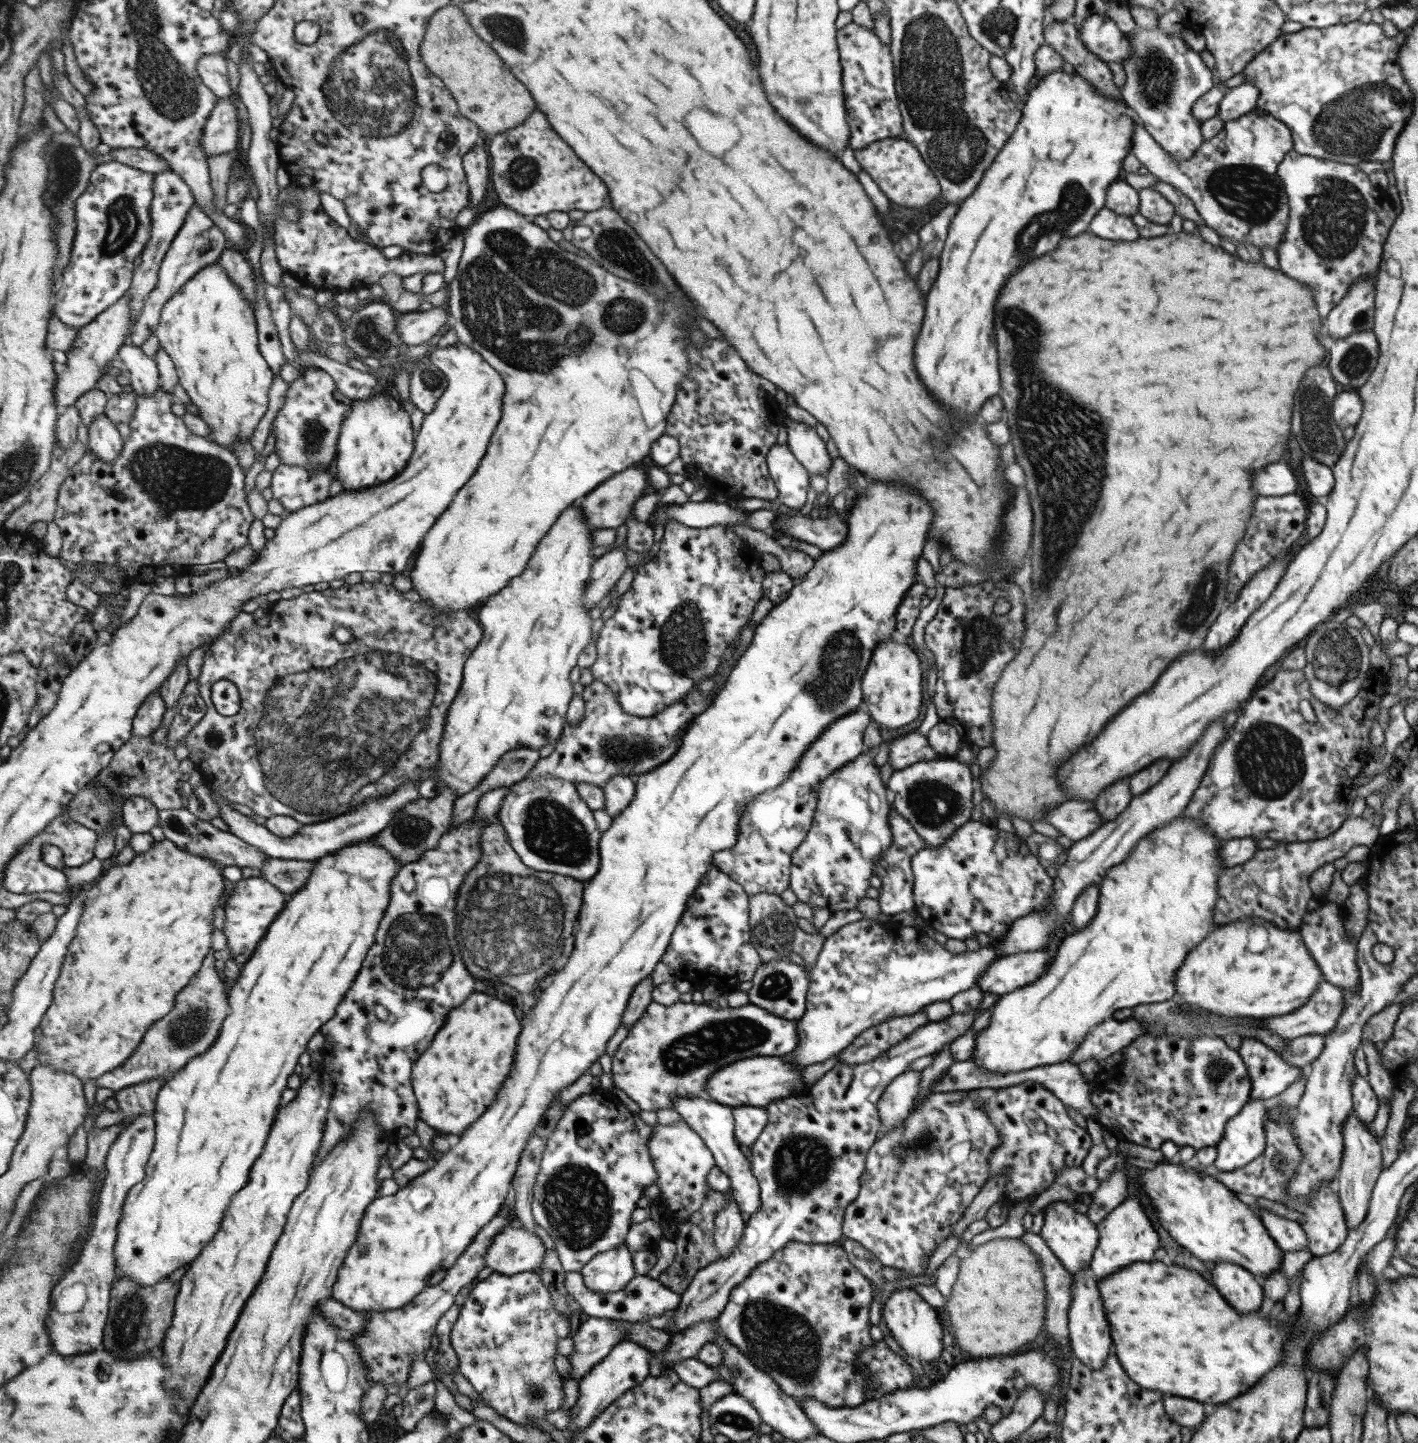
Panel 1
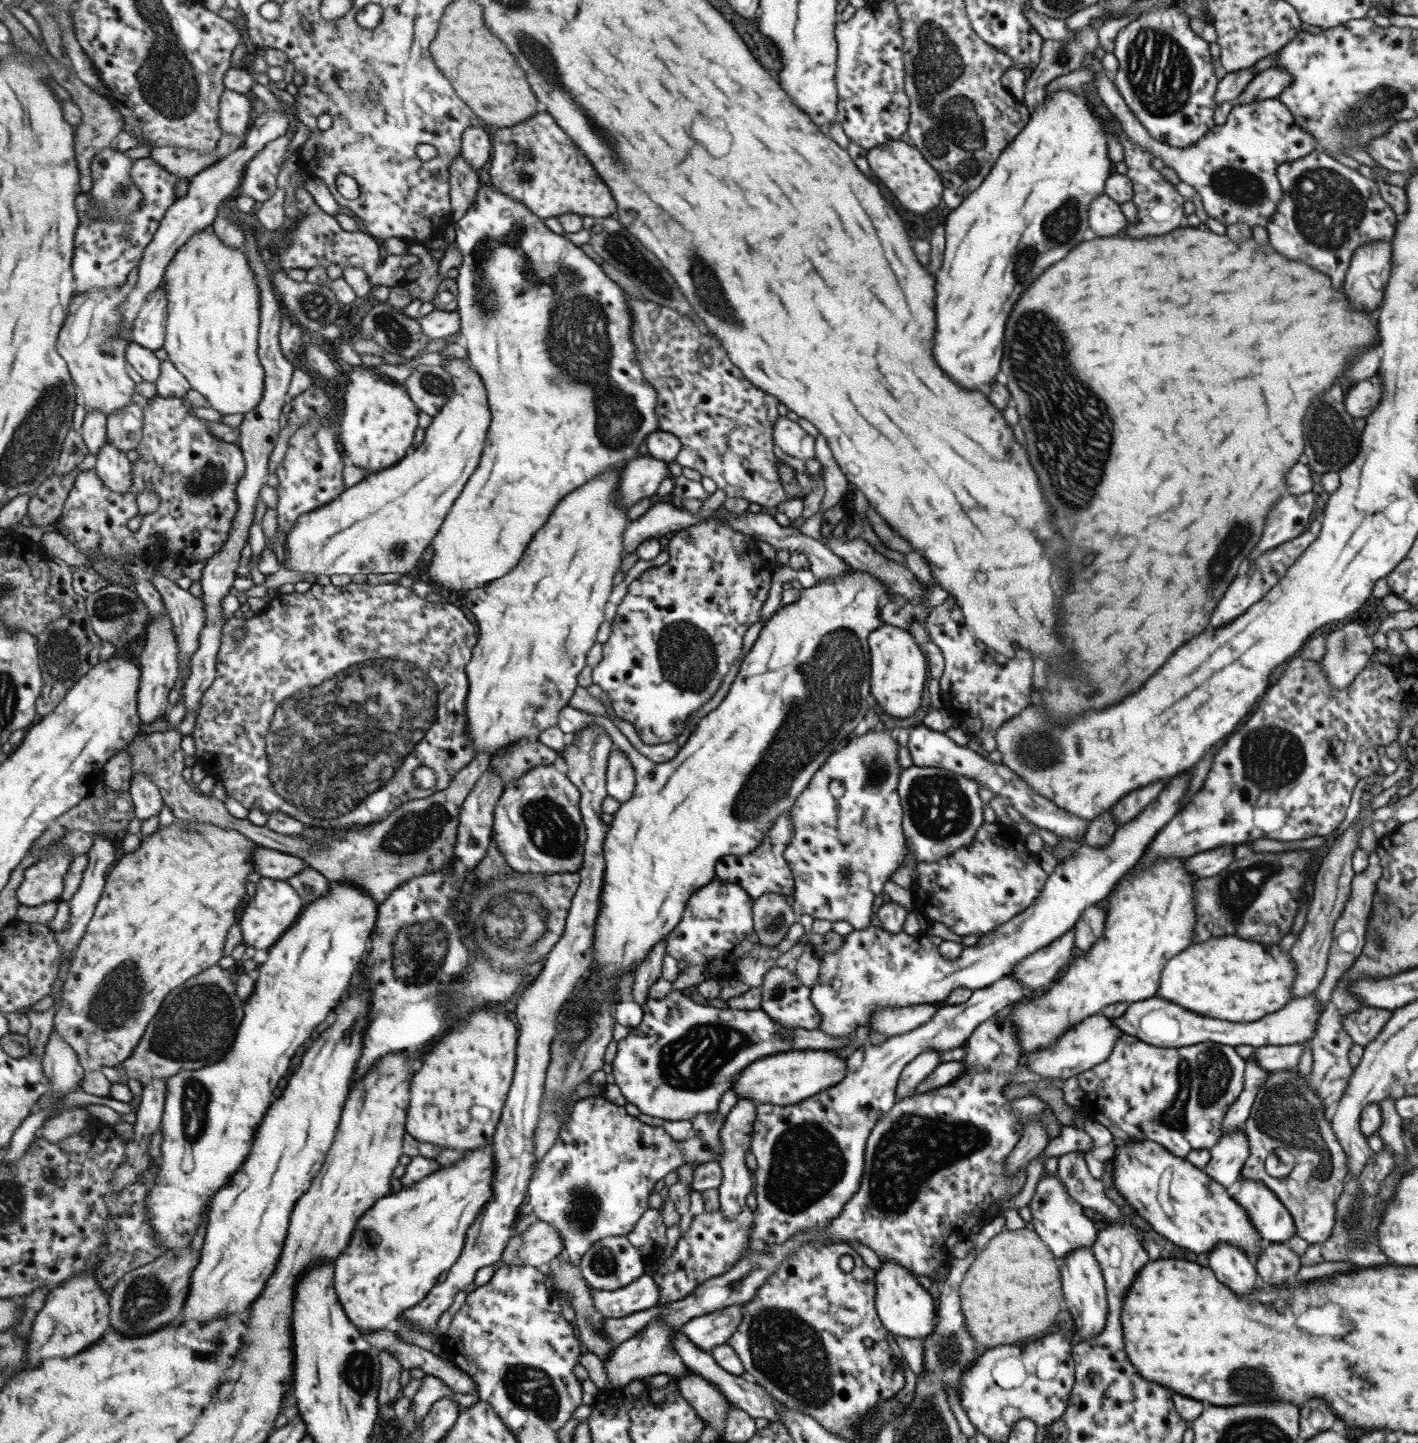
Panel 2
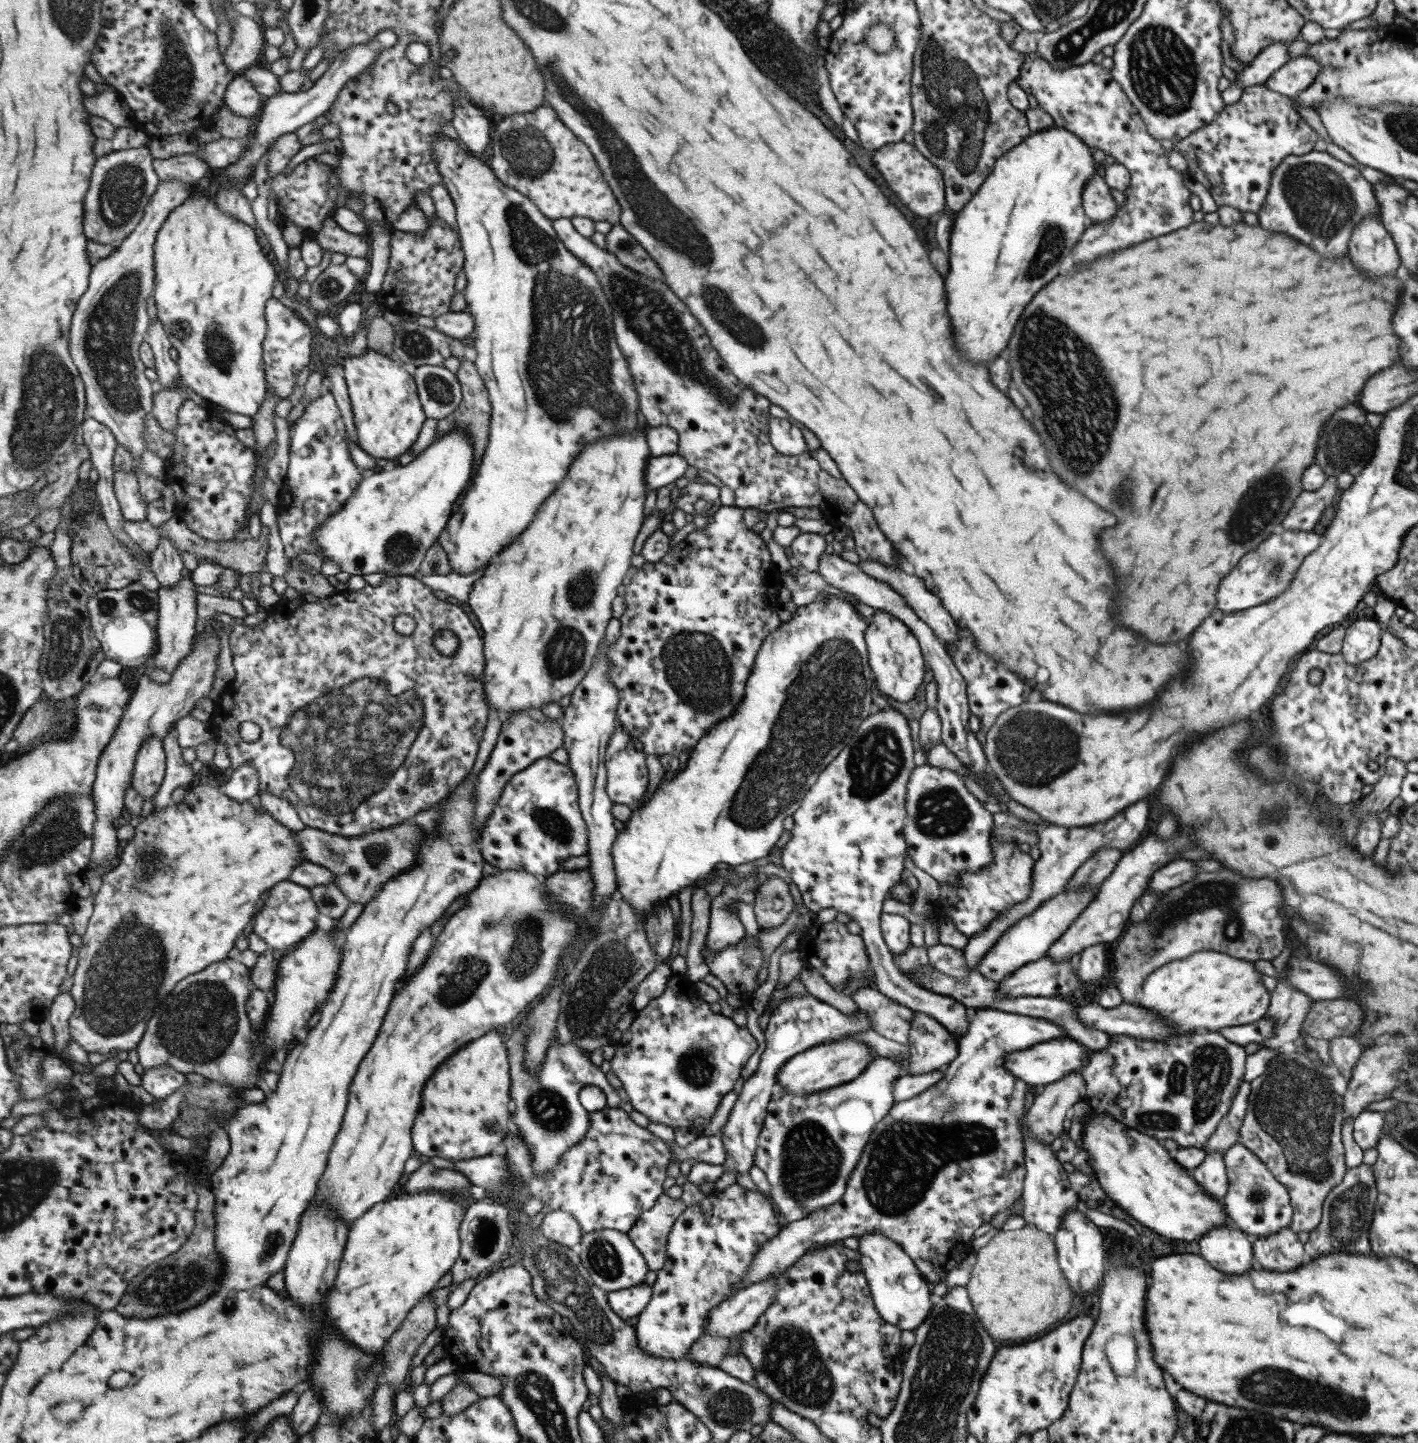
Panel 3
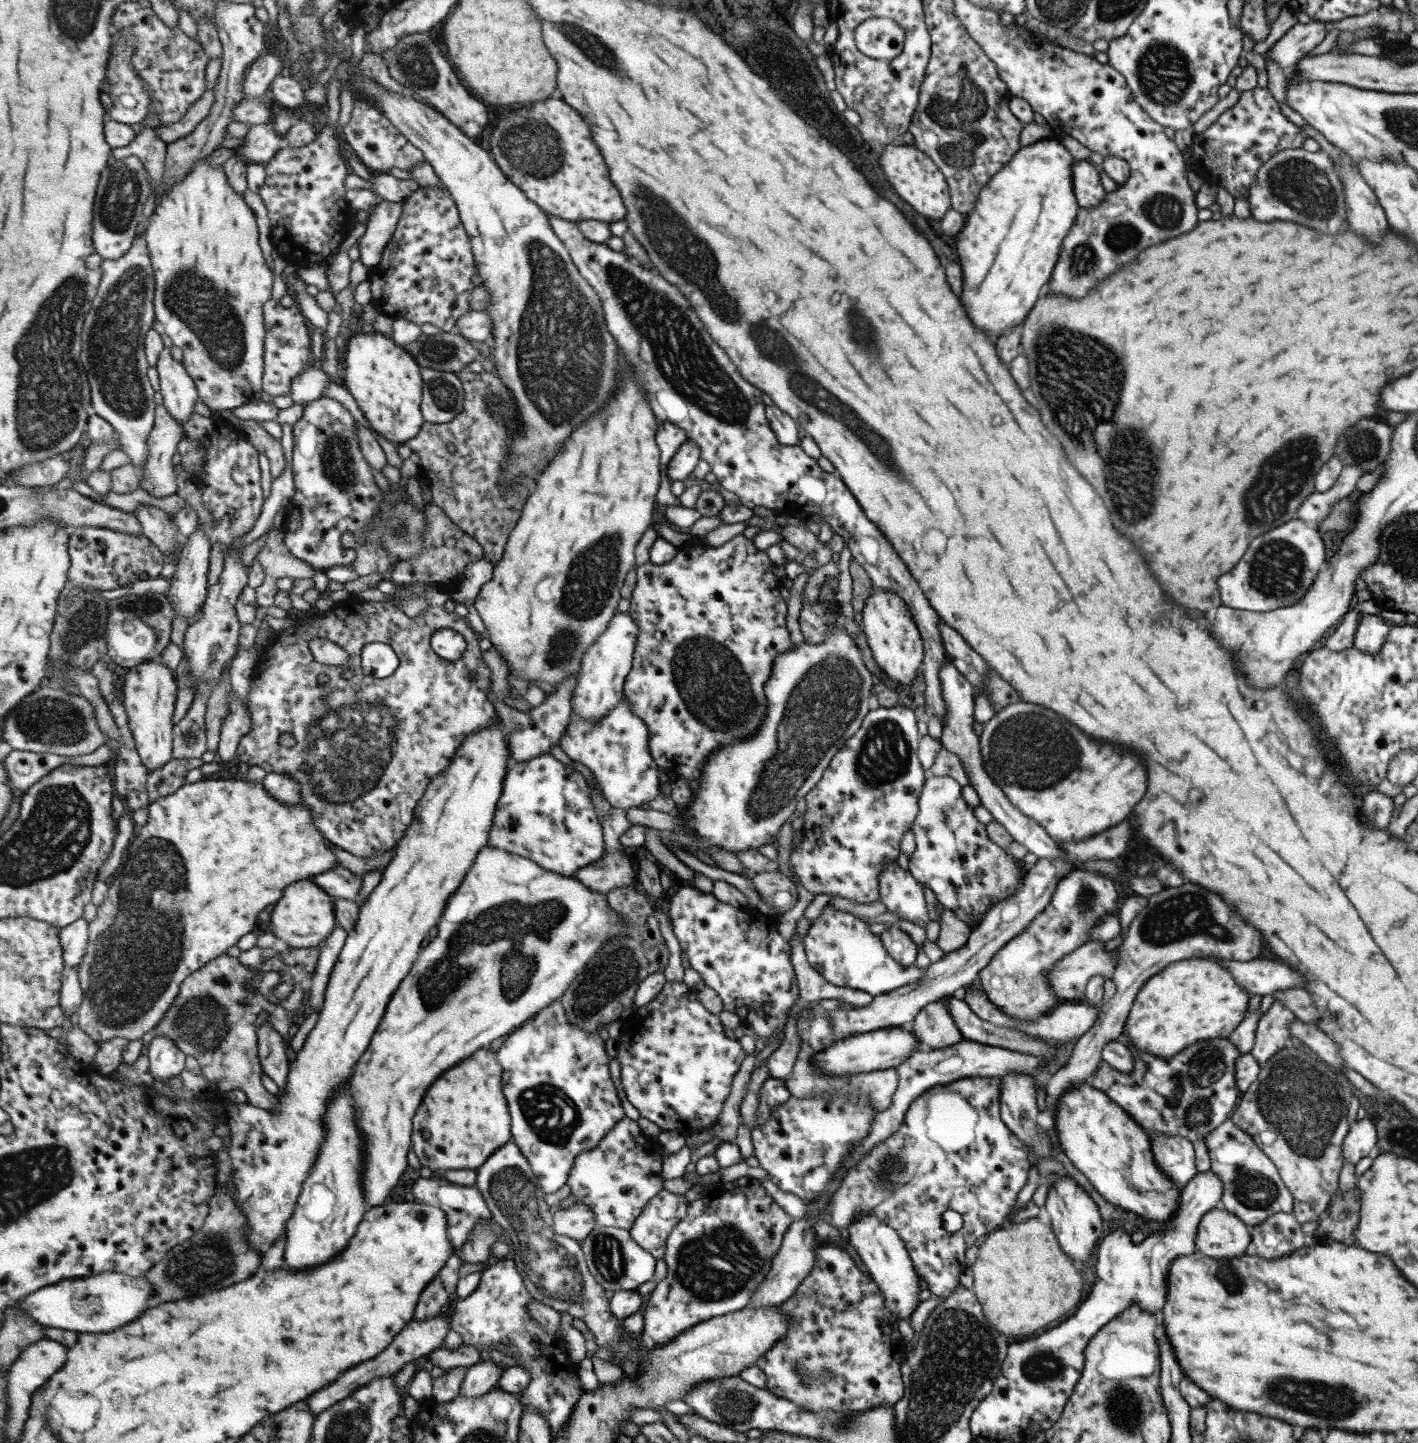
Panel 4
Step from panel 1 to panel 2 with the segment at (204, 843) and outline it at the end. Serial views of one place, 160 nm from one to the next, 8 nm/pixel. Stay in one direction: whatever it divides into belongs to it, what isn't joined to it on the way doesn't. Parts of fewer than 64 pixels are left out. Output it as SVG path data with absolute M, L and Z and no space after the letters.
M264 846L257 847L252 857L255 858L256 872L259 876L285 882L295 874L299 874L307 864L298 856Z

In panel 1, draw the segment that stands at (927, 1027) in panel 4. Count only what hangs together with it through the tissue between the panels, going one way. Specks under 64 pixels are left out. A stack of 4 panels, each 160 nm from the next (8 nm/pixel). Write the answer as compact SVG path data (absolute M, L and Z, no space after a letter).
M903 1071L883 1090L877 1100L877 1115L881 1120L881 1131L887 1131L905 1121L913 1108L913 1100L919 1092L919 1071Z

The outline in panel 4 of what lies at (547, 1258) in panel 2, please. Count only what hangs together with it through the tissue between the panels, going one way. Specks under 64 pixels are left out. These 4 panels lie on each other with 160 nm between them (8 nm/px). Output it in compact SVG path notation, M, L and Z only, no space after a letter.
M574 1204L573 1206L561 1209L554 1213L555 1224L553 1231L563 1236L568 1236L581 1243L599 1225L597 1215L587 1204Z

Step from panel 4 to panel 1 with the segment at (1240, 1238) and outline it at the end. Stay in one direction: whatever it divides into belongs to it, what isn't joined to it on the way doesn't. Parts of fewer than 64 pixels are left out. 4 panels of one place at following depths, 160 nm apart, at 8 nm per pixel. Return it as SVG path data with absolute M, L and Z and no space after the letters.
M1215 1262L1211 1280L1215 1290L1239 1314L1253 1312L1261 1306L1262 1285L1253 1274L1241 1266L1232 1262Z

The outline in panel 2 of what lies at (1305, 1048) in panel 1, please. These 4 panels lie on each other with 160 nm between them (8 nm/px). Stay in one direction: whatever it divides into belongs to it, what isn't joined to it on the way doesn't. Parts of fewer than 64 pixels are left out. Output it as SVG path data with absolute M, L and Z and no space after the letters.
M1303 1043L1261 1046L1250 1052L1253 1054L1255 1062L1267 1069L1268 1072L1281 1069L1287 1070L1297 1065L1299 1056L1303 1054Z

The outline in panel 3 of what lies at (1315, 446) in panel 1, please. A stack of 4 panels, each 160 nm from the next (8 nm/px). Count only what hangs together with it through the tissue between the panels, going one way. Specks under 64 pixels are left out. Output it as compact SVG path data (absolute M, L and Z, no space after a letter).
M1345 404L1341 410L1333 412L1333 420L1327 420L1323 424L1315 450L1315 464L1319 464L1326 477L1341 473L1357 474L1372 459L1376 445L1376 429L1367 427L1363 414L1365 412L1355 408L1353 404Z

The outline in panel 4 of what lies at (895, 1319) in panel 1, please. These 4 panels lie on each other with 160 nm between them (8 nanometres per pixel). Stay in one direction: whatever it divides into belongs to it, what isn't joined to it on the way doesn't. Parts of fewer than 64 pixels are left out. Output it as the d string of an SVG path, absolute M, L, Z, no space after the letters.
M861 1213L857 1215L853 1223L847 1226L847 1232L848 1243L853 1246L872 1281L880 1290L885 1308L892 1312L898 1320L909 1320L911 1313L920 1302L917 1294L920 1294L921 1291L917 1285L917 1273L896 1230L881 1223L881 1220L871 1213Z

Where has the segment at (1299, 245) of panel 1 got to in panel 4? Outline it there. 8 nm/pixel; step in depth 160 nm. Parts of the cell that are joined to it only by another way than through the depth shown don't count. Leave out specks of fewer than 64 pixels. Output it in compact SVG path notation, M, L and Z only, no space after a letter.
M1297 148L1280 151L1257 169L1246 197L1250 216L1259 222L1289 220L1309 226L1319 234L1337 234L1345 230L1345 201L1339 178L1331 159L1321 150L1305 152Z

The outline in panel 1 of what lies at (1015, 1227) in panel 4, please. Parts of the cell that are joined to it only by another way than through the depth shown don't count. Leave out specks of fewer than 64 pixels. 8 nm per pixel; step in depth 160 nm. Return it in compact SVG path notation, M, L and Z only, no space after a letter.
M1018 1238L992 1239L961 1255L955 1282L943 1306L949 1315L956 1351L967 1352L973 1360L975 1356L997 1359L1025 1349L1043 1328L1043 1300L1046 1293L1043 1279L1036 1256Z

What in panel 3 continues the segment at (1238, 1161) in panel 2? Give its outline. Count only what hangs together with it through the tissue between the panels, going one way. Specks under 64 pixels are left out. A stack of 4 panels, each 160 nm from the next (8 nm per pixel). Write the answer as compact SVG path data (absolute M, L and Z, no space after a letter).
M1211 1152L1211 1154L1207 1154L1203 1161L1190 1170L1190 1173L1205 1193L1210 1194L1217 1200L1224 1197L1228 1180L1223 1162L1223 1153Z

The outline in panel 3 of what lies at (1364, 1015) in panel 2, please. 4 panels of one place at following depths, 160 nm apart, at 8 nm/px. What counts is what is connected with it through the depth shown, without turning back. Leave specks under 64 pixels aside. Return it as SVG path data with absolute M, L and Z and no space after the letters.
M1336 998L1312 1000L1302 1026L1303 1030L1312 1037L1312 1041L1330 1040L1335 1036L1354 1036L1363 1021L1364 1014L1355 1001Z

